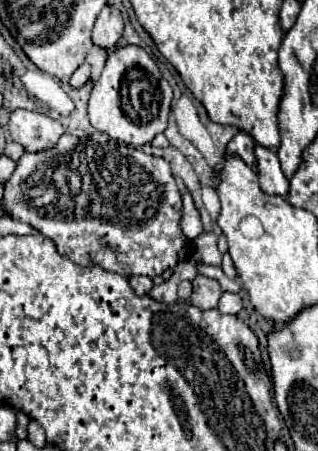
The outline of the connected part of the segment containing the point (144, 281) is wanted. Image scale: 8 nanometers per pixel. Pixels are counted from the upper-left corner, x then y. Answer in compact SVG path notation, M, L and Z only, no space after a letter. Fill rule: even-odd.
M132 276L128 282L130 282L134 294L138 294L138 296L148 294L150 288L152 288L152 280L148 276Z

